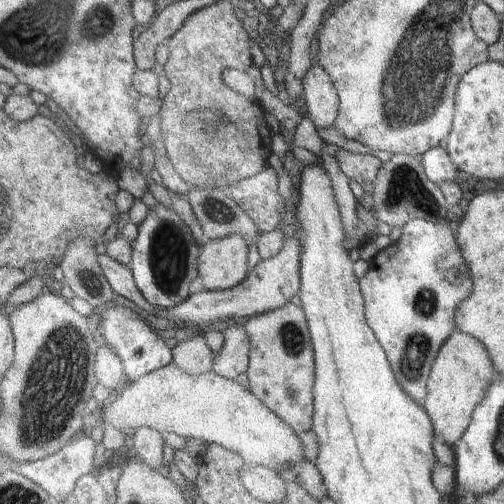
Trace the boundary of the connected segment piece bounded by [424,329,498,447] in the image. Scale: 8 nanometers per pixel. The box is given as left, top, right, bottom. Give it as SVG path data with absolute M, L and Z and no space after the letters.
M457 329L449 336L444 348L437 354L428 383L428 399L425 410L432 417L436 434L441 434L451 447L468 432L475 408L483 402L491 384L495 384L498 375L492 357L481 340Z

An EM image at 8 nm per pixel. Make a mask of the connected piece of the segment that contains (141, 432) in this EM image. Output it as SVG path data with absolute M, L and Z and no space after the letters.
M142 427L132 431L131 437L134 444L133 457L143 460L153 469L158 470L159 466L163 466L165 462L163 448L166 443L161 433L150 427Z

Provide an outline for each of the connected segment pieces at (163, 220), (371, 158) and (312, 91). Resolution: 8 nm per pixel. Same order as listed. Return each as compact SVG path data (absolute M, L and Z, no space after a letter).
M157 204L149 208L145 222L139 224L138 236L131 244L132 264L128 268L133 270L137 287L149 304L169 309L192 296L189 286L200 277L200 242L193 236L185 218L171 205Z
M345 150L337 152L339 166L345 175L352 181L373 185L377 181L377 174L383 166L383 162L373 154L353 154Z
M320 66L307 72L303 81L307 114L317 128L334 126L340 116L340 97L332 77Z

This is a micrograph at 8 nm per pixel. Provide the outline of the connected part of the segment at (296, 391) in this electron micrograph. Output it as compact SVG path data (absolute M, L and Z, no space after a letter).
M295 304L265 312L242 322L249 344L250 364L246 373L250 391L269 409L289 422L297 432L313 428L313 388L315 388L315 352L304 309Z

